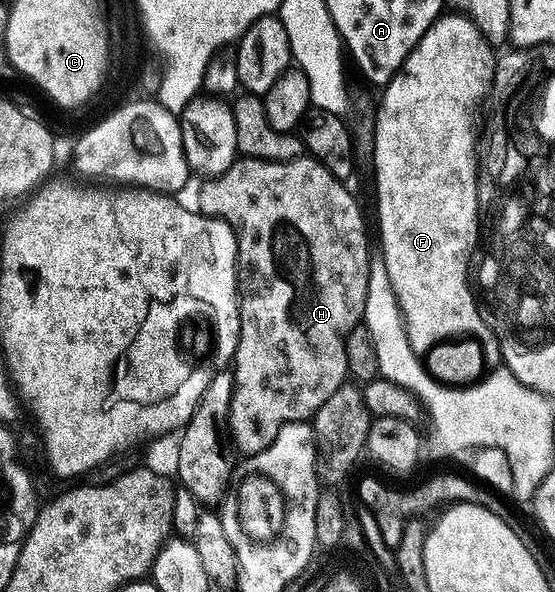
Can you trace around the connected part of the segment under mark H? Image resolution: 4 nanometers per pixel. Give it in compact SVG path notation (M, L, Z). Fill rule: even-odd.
M237 157L225 172L221 175L215 175L204 180L205 184L197 191L197 203L195 203L196 210L200 211L202 215L207 215L211 219L223 219L229 224L232 229L234 237L237 239L237 290L239 292L239 306L241 309L241 332L239 333L239 341L237 342L237 351L233 354L233 362L231 370L233 373L233 396L231 397L231 405L229 406L229 430L228 434L233 435L232 446L238 447L241 450L242 456L254 455L263 449L267 449L267 445L271 445L271 441L275 441L275 437L279 433L279 429L288 423L304 423L312 420L313 414L319 409L319 405L323 405L323 401L327 401L327 397L331 397L331 393L335 393L335 389L339 389L347 381L347 376L350 374L347 363L347 341L348 334L362 322L364 317L364 301L367 298L368 285L368 271L371 254L369 254L369 235L365 232L365 219L361 216L361 207L357 204L357 199L348 191L346 184L340 179L336 179L330 171L321 164L318 159L312 157L302 157L299 159L292 159L291 161L283 161L276 163L275 161L267 161L266 159L250 159L248 157Z

